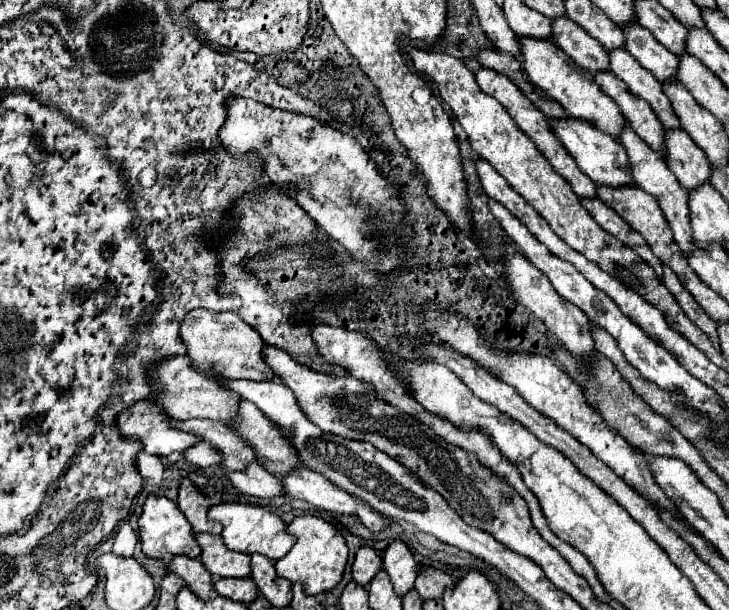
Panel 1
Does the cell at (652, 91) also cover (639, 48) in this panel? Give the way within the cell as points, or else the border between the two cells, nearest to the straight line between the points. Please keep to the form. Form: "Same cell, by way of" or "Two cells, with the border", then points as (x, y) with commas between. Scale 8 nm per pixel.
Two cells, with the border (625, 48), (631, 55), (633, 55), (633, 57), (635, 57), (635, 59), (645, 69), (647, 69), (647, 71), (650, 71), (663, 84)

